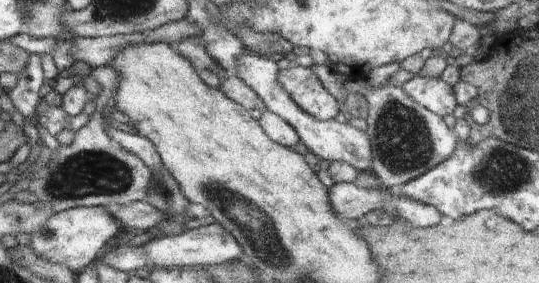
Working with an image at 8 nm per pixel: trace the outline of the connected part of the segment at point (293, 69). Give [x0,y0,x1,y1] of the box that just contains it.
[277,63,340,122]

